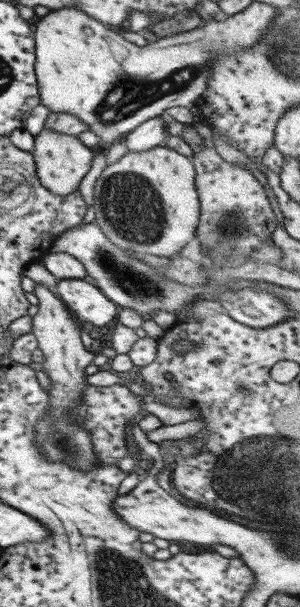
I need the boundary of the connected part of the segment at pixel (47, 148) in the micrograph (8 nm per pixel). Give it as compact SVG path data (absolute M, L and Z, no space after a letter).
M43 128L34 137L34 146L31 152L34 155L36 172L41 185L55 195L66 196L78 189L81 180L91 169L95 149L85 146L77 136Z

